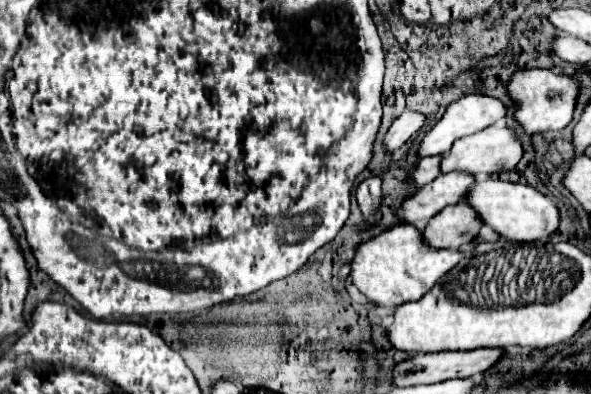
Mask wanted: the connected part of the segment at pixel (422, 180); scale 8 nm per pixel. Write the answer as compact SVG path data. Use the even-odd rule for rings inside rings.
M444 154L422 158L418 162L418 166L414 168L414 172L412 172L412 182L416 186L424 186L424 184L432 182L440 174L440 162L442 162L442 158L444 158Z

